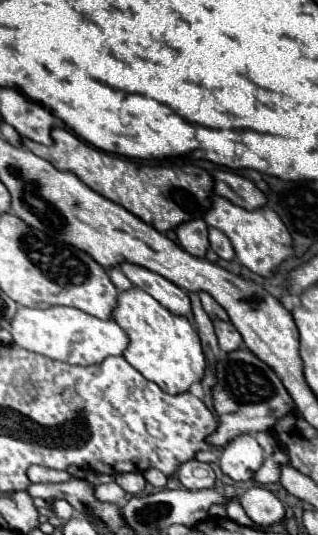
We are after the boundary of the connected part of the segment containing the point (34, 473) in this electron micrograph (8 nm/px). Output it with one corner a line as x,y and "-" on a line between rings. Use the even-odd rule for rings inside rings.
30,465
28,467
28,479
30,479
30,483
40,483
42,481
42,477
48,477
48,481
50,481
50,469
48,467
40,467
40,465

